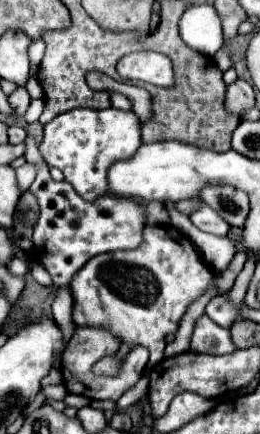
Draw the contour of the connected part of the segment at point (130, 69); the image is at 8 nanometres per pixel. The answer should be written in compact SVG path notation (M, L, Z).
M134 52L134 54L120 58L118 74L130 80L150 82L156 86L172 86L174 82L170 58L158 52Z

